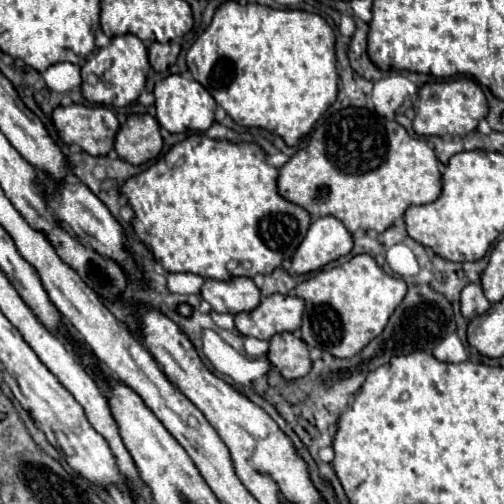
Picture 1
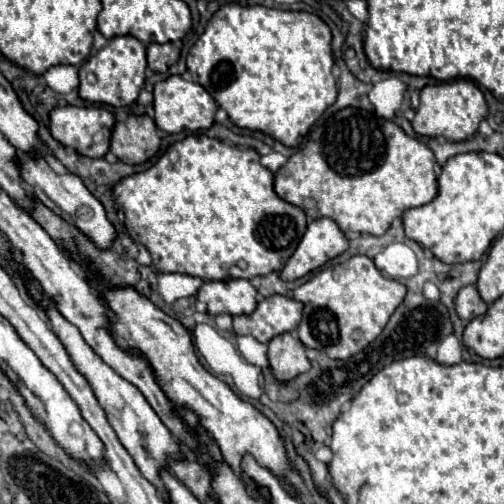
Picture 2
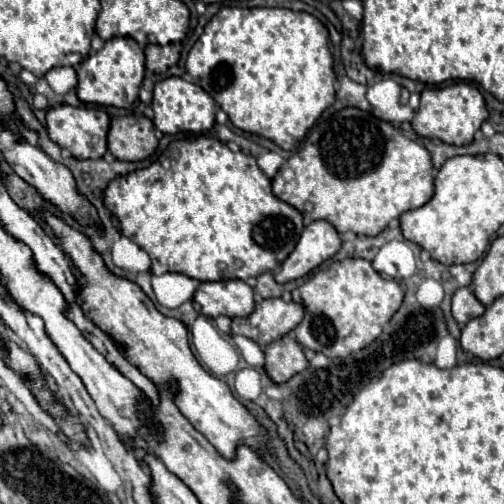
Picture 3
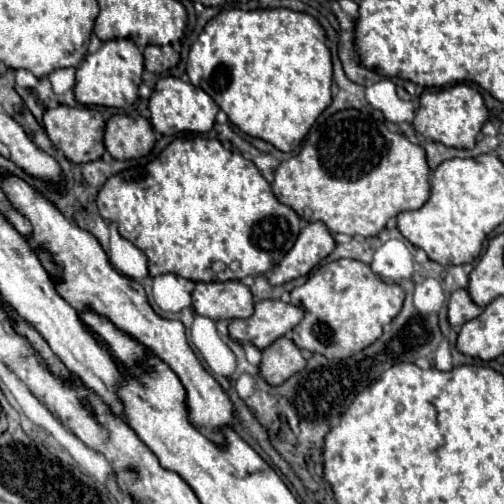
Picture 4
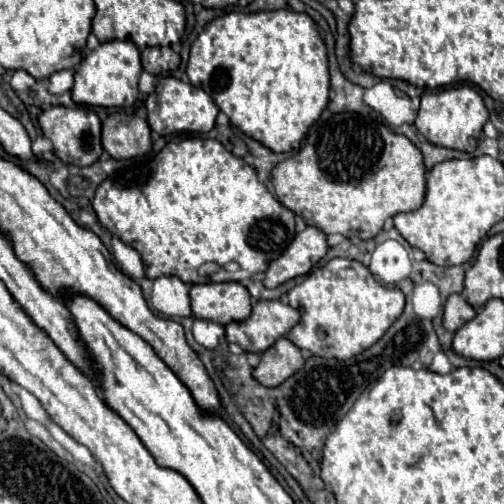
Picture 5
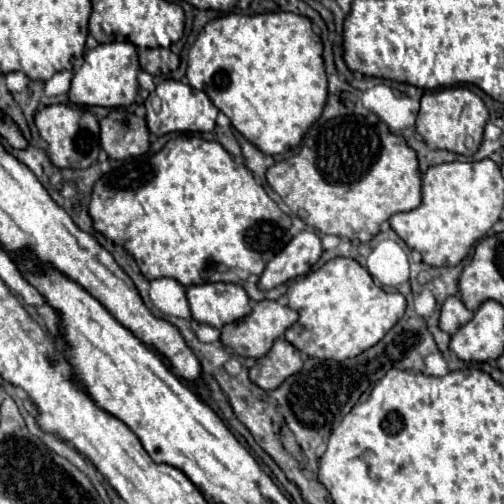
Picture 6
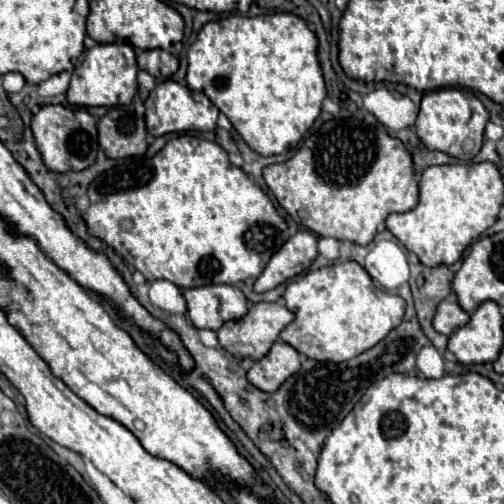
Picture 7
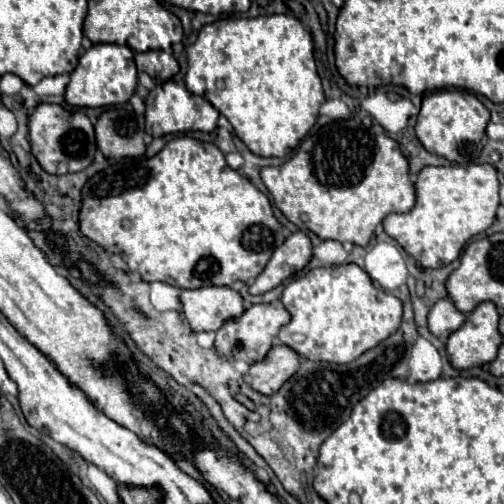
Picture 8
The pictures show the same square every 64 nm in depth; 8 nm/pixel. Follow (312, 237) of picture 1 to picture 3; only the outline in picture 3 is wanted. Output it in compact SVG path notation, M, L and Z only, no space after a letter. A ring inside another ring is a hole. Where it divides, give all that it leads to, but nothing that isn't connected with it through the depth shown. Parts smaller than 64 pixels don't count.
M316 220L308 224L292 250L292 254L280 264L278 272L274 274L274 280L278 284L296 280L312 272L316 266L320 266L326 258L336 254L340 248L340 236L328 224L326 220Z

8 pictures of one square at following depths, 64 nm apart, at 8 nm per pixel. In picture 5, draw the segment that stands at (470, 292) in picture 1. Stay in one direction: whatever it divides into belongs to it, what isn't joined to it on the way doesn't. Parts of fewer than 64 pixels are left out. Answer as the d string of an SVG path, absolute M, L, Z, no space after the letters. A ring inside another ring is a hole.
M452 294L444 304L442 324L448 332L456 332L460 326L464 326L474 316L476 316L476 310L460 294Z

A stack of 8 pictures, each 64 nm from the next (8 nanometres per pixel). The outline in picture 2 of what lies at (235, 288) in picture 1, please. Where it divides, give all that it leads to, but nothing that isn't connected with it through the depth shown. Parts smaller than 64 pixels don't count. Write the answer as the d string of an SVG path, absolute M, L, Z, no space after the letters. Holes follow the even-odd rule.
M218 280L204 282L196 294L198 300L208 304L208 314L252 314L256 308L256 290L248 280Z

